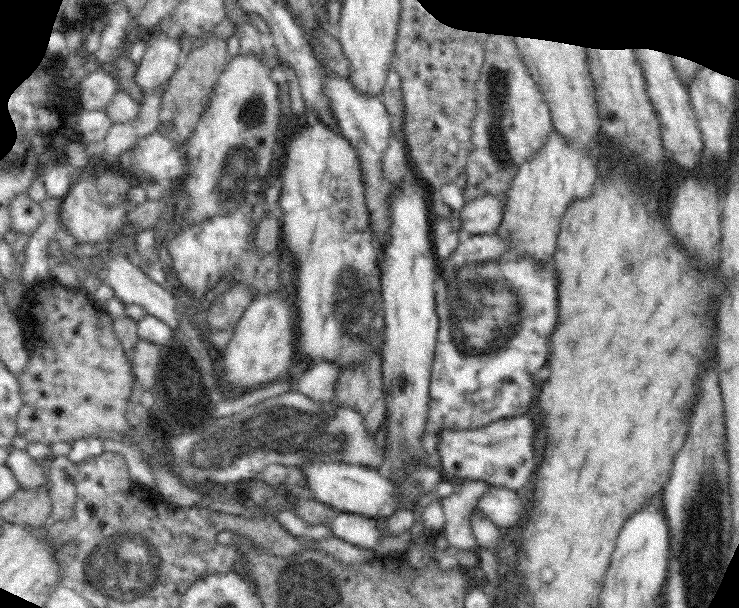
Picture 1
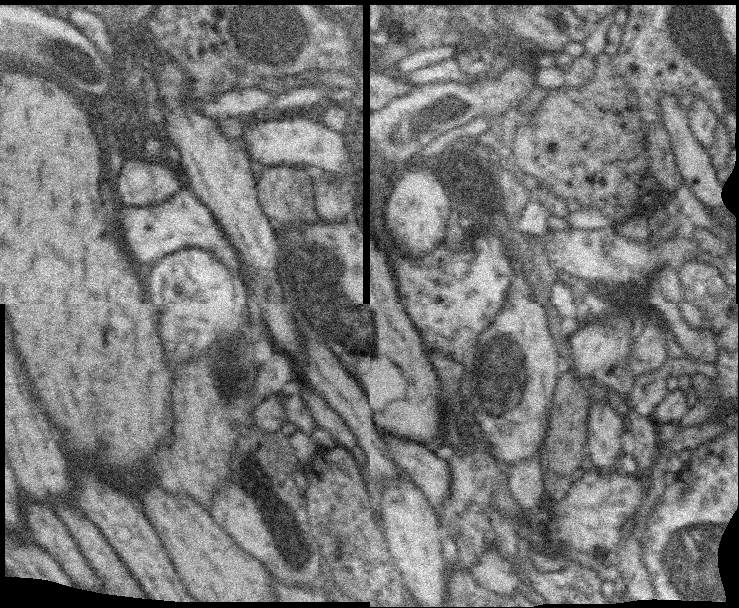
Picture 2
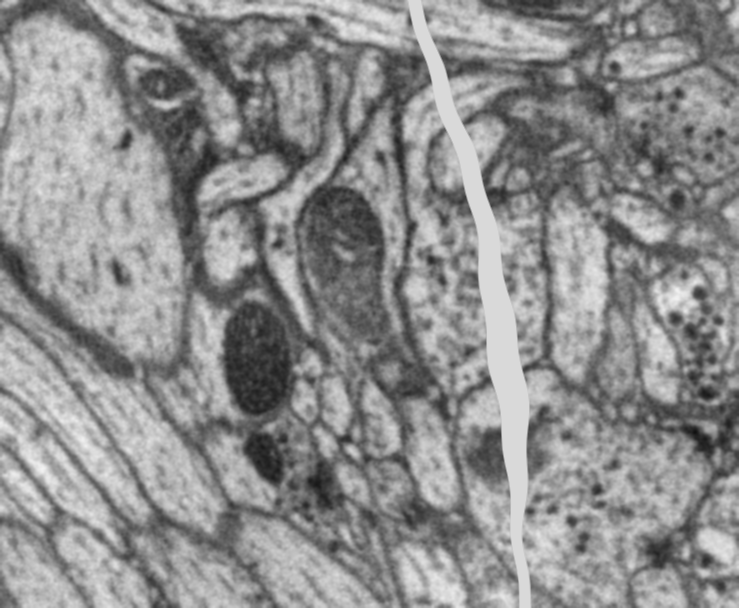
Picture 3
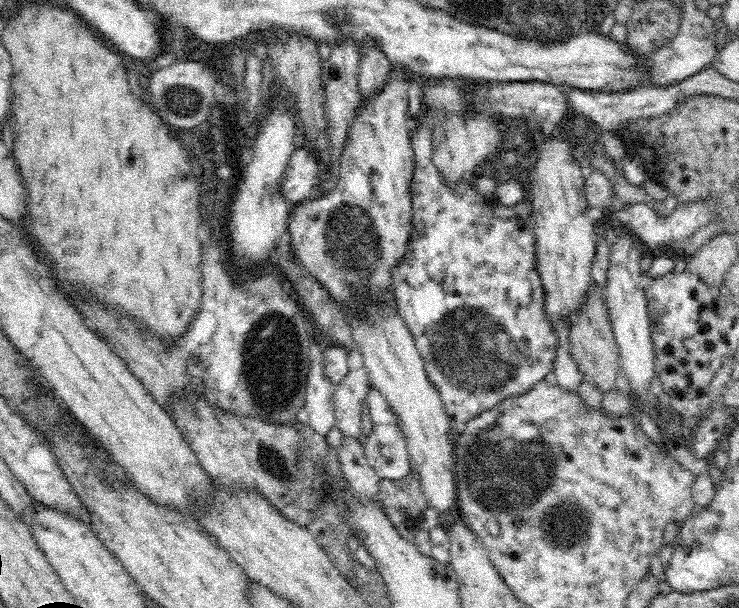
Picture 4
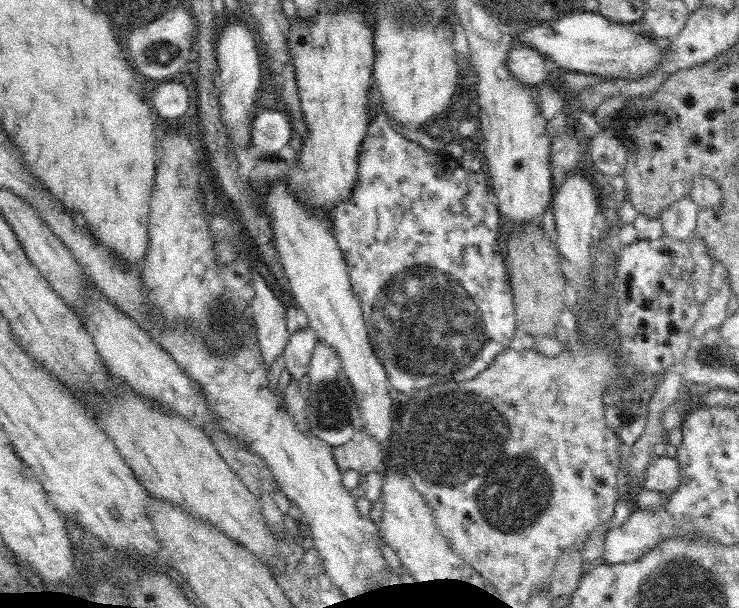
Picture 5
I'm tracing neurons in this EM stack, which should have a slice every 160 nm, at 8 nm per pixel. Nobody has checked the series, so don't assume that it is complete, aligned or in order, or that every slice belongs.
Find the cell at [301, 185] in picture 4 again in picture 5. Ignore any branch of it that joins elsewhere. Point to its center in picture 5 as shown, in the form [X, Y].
[271, 131]

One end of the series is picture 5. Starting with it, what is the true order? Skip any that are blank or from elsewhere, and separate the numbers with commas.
5, 4, 3, 2, 1

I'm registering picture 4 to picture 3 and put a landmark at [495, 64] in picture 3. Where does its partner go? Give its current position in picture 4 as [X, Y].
[480, 82]

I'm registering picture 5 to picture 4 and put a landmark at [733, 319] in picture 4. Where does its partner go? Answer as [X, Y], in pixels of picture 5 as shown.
[684, 295]

